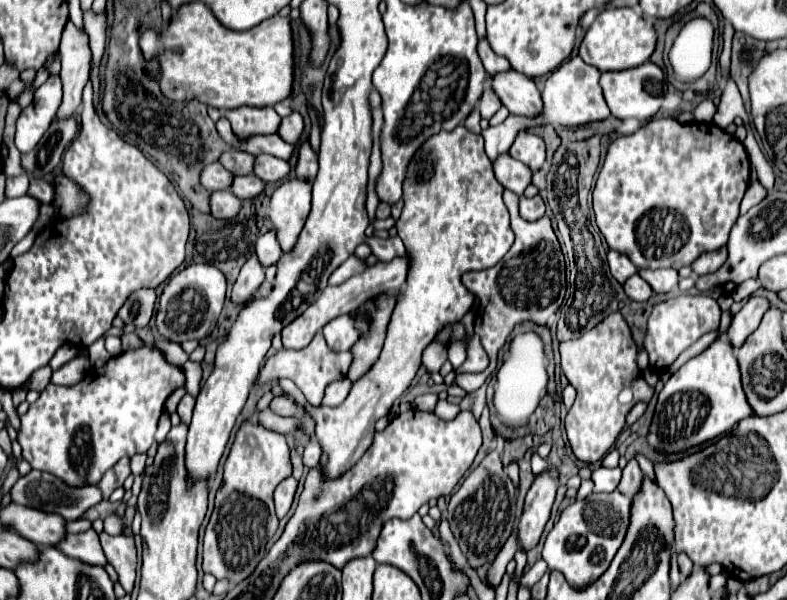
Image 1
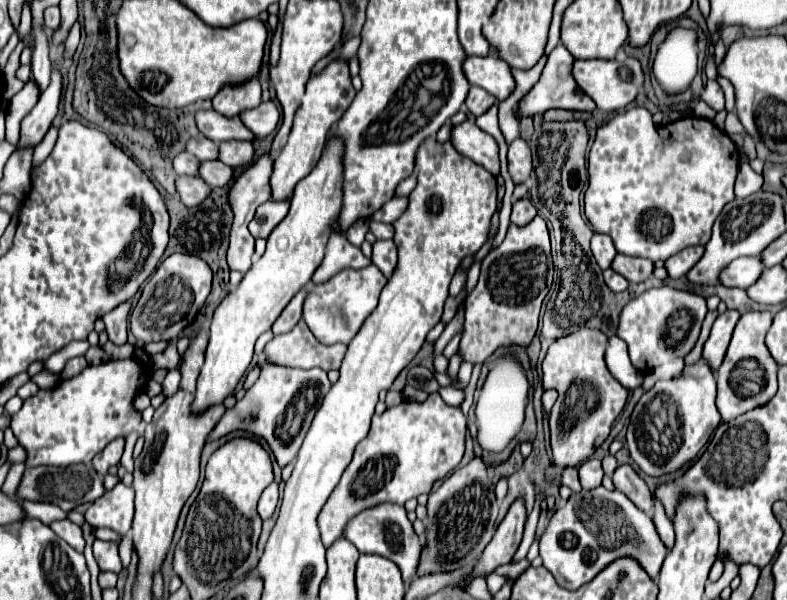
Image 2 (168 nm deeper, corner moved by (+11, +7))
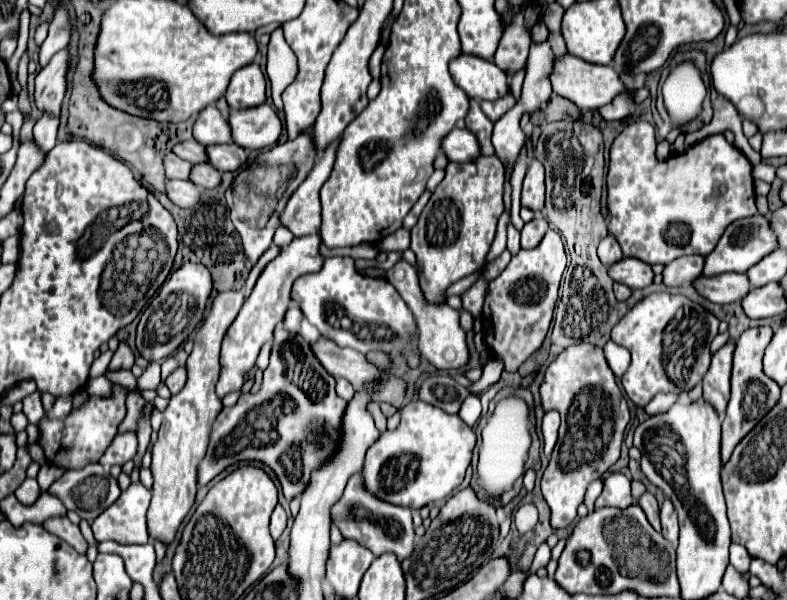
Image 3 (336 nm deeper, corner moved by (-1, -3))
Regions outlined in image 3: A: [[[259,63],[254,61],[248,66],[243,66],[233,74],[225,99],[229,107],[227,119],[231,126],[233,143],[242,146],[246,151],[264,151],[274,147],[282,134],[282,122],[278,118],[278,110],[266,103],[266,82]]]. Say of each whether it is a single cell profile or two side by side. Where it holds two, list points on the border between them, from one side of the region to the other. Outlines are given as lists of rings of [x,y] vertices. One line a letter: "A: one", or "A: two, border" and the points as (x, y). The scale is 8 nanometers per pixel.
A: two, border (265, 103), (245, 109), (229, 108)

